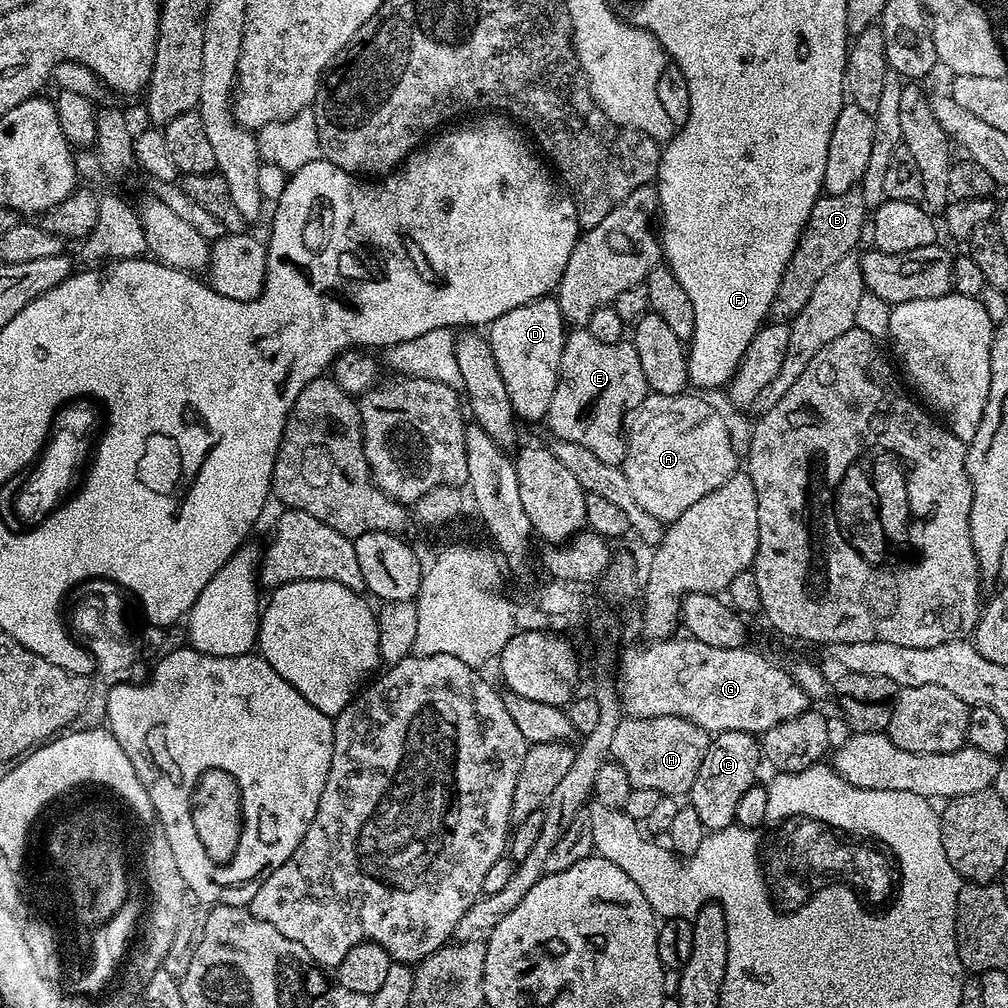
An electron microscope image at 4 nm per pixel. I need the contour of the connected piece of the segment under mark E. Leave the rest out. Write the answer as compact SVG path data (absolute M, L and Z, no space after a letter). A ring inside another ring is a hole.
M576 326L564 337L558 386L554 386L554 398L550 398L546 425L556 440L586 446L602 462L620 466L628 449L626 421L647 395L646 374L642 374L633 344L598 342L587 327Z

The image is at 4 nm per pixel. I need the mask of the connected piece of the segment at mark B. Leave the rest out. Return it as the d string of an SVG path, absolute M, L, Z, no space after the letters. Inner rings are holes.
M859 187L846 190L846 194L822 194L816 199L814 210L810 210L810 218L778 286L778 294L772 303L773 317L794 318L799 314L802 306L810 302L810 294L814 294L818 278L822 278L822 274L826 274L826 270L830 270L830 266L837 264L843 256L849 255L860 235L863 232L865 235L869 216L870 207L862 200Z

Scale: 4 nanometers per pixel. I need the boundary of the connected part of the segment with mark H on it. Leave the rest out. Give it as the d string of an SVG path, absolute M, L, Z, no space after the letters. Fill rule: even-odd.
M663 716L656 720L656 732L644 724L631 724L627 718L621 719L618 730L614 730L614 742L610 753L611 759L626 770L628 781L633 789L645 788L658 790L665 796L680 798L680 795L691 793L698 766L710 743L709 733L703 732L689 720L680 716Z

